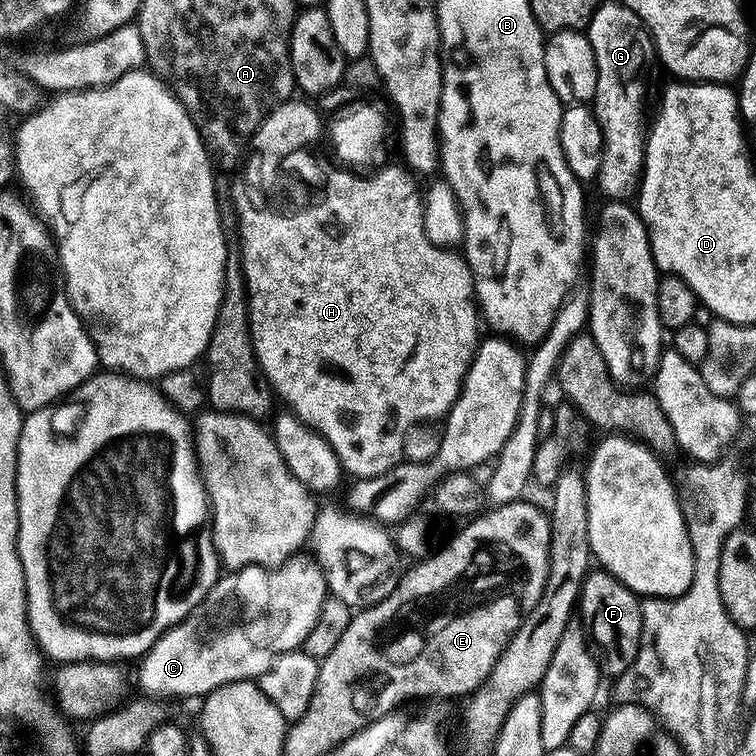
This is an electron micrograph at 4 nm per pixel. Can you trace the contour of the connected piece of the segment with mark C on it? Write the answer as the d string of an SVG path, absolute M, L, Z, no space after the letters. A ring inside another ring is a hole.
M293 558L287 560L279 568L246 566L245 568L238 568L221 575L217 579L215 586L206 594L204 601L185 620L180 620L174 627L166 629L154 642L152 649L144 653L142 659L139 661L139 664L141 663L140 688L145 692L143 695L148 698L160 698L156 696L197 696L197 698L203 698L209 692L218 690L218 686L226 686L230 682L238 682L239 680L255 681L263 672L270 670L272 663L282 654L297 651L303 645L306 634L310 634L311 628L314 627L314 622L318 622L318 614L322 610L322 602L329 595L328 584L324 580L324 572L321 570L319 564L316 563L315 559L300 559Z

